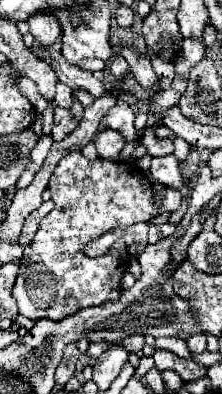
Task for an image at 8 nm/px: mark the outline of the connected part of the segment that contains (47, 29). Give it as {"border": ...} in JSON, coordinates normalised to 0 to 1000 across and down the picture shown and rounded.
{"border":[[[140,41],[122,61],[131,61],[131,81],[194,122],[239,117],[275,96],[275,66],[230,41]]]}

